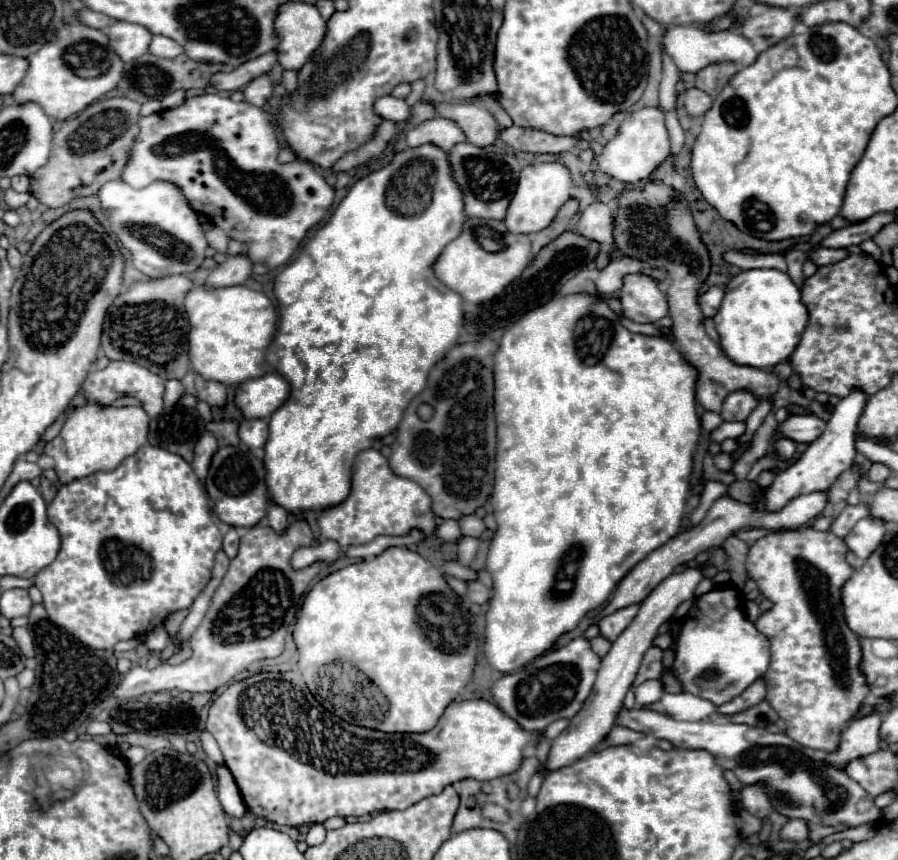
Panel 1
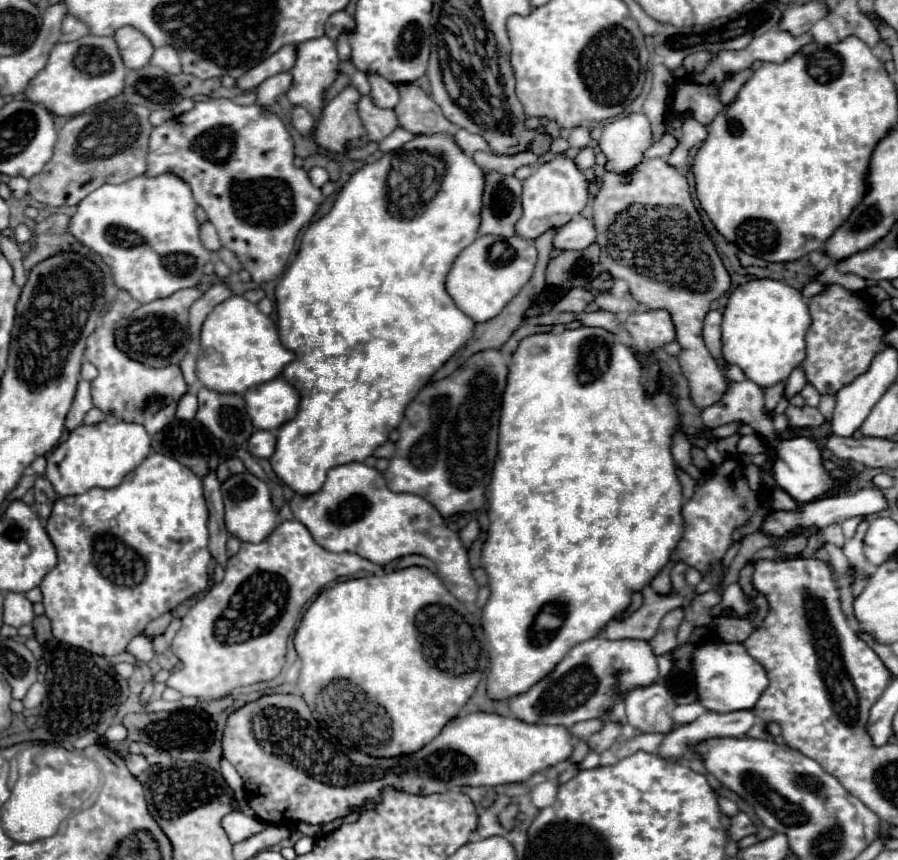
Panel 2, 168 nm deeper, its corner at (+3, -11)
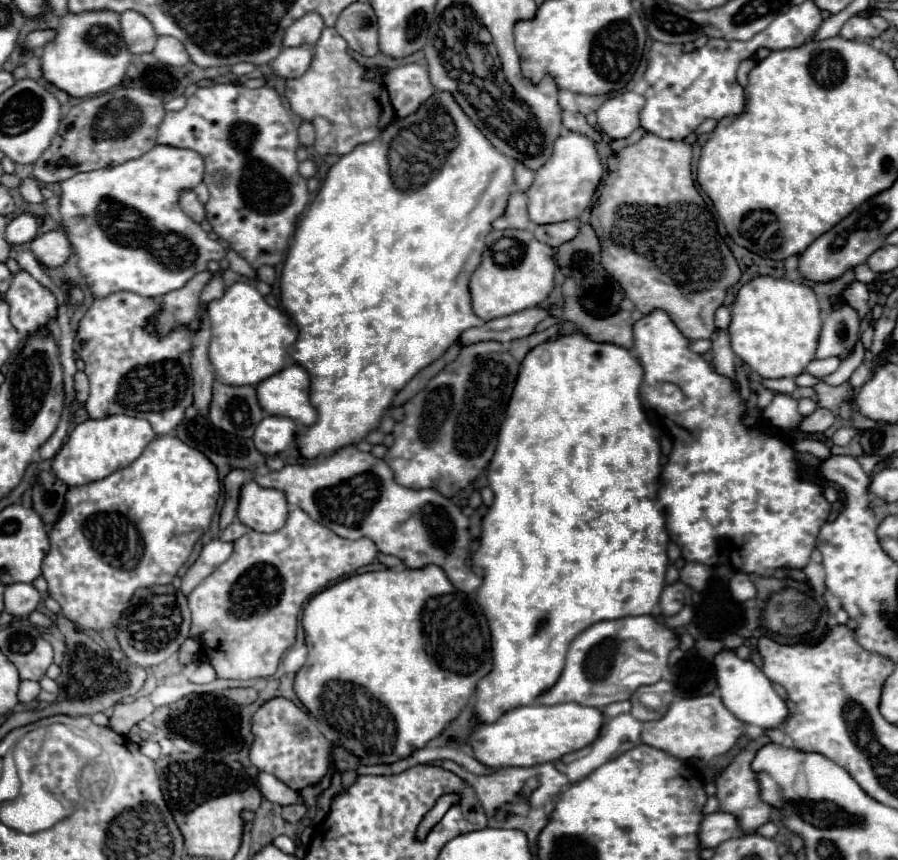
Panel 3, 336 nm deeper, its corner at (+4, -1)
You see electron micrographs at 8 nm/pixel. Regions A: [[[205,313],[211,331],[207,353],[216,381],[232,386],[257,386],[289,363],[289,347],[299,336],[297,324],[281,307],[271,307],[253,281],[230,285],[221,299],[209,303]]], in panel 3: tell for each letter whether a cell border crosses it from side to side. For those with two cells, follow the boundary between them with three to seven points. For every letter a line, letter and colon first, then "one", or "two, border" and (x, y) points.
A: one

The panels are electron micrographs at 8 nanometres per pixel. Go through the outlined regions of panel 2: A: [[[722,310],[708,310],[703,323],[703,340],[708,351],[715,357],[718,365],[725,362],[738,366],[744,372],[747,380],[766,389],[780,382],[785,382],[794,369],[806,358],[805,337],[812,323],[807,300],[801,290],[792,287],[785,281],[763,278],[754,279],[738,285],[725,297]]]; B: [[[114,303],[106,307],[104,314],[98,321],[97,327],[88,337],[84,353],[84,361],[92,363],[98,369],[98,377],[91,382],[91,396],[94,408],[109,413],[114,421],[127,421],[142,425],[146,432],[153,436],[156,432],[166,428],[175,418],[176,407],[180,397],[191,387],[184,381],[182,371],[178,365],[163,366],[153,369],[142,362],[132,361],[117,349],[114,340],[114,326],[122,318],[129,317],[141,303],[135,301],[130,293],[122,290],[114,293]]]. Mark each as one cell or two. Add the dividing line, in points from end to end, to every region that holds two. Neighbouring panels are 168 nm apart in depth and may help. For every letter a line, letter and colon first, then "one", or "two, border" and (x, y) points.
A: two, border (722, 310), (720, 352), (724, 362)
B: one

